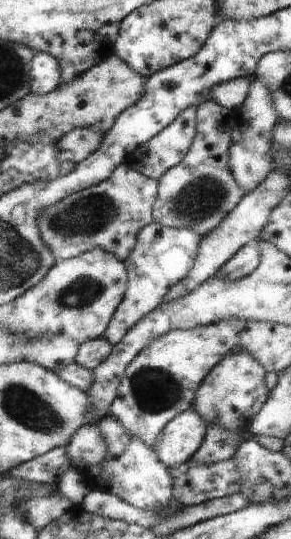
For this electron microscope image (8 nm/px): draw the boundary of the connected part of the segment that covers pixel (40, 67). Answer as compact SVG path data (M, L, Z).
M44 52L37 53L31 59L28 74L28 91L35 95L47 95L60 86L61 69L57 59Z

